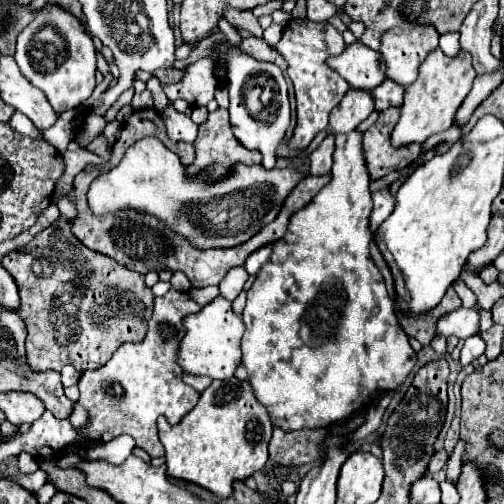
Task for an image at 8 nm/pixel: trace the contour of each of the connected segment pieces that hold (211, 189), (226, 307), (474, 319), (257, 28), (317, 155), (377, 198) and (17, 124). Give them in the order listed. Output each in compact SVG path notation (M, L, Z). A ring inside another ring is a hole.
M151 136L134 143L115 168L99 175L91 183L87 199L97 217L119 211L139 211L159 219L197 249L237 247L247 243L279 215L289 193L305 177L307 175L295 167L265 169L263 165L249 167L239 163L233 165L225 177L217 177L215 181L205 171L193 177L187 175L187 167L181 163L177 153ZM189 203L193 203L193 225L185 215L185 207Z
M215 297L211 303L201 307L199 313L191 313L183 317L185 335L177 347L177 365L191 375L207 375L211 379L229 379L235 375L235 369L241 363L241 335L245 331L245 323L241 315L237 315L231 307L231 301L225 297Z
M460 307L443 315L437 321L437 335L455 335L459 339L467 339L471 335L479 333L479 313L477 309Z
M229 7L229 9L225 11L225 19L227 19L231 25L239 27L239 29L247 29L247 31L249 31L251 35L255 35L255 37L261 37L261 35L263 35L261 25L257 23L257 17L255 17L251 11L237 11L237 9Z
M329 133L323 143L311 153L309 175L325 175L331 173L333 167L333 151L335 151L335 135Z
M389 187L373 193L373 211L369 217L369 229L375 231L393 213L393 207L395 207L395 199L389 193Z
M16 111L11 119L9 125L14 131L21 133L22 135L29 136L33 139L42 139L42 131L38 130L32 121L23 113Z

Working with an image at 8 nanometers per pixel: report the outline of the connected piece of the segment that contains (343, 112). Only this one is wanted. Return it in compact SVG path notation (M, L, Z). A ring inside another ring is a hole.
M349 89L343 101L331 111L329 127L335 133L349 133L373 113L373 95L363 89Z

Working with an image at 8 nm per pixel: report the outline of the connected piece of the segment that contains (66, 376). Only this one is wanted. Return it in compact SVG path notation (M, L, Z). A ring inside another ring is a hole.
M65 365L65 367L61 369L61 381L63 381L65 387L75 385L75 383L79 381L79 371L77 371L73 365Z

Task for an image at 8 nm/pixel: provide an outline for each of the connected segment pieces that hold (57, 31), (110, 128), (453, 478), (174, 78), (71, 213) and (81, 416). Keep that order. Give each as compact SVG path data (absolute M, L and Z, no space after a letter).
M43 7L33 23L17 37L15 61L21 73L41 89L57 113L79 107L95 89L95 47L85 25L59 7Z
M109 121L109 123L105 125L103 135L107 137L109 145L113 145L113 143L119 139L119 133L121 133L121 121Z
M457 441L455 449L453 449L453 455L447 461L447 481L453 483L453 485L459 483L459 473L461 473L461 467L463 467L463 455L465 455L465 451L467 451L465 441Z
M169 67L169 69L157 69L157 73L153 73L159 77L161 85L171 85L171 83L179 83L185 75L185 69L175 69L175 67Z
M61 197L61 199L57 199L57 207L59 207L59 211L61 211L61 215L65 215L67 219L73 219L77 215L77 209L75 209L75 205L67 199L67 197Z
M79 403L73 405L73 411L71 411L71 415L69 415L69 421L71 421L71 425L75 425L75 427L85 425L85 421L87 421L87 413L85 413L85 409L83 409Z

